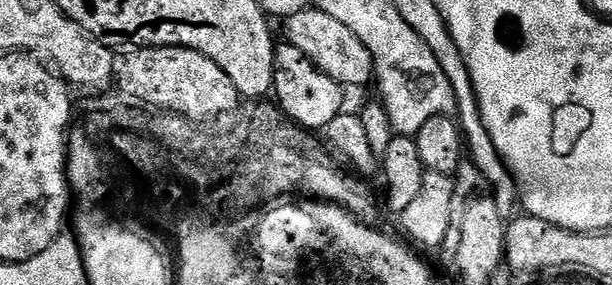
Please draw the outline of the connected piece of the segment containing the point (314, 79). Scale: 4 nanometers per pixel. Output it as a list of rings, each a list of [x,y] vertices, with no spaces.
[[[280,42],[275,49],[273,57],[273,88],[274,98],[279,98],[278,110],[286,115],[293,123],[307,128],[312,133],[322,132],[345,109],[343,103],[344,88],[333,77],[321,73],[301,49],[297,49],[291,43]]]

